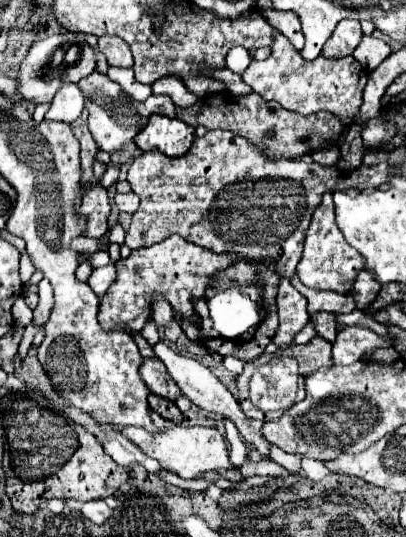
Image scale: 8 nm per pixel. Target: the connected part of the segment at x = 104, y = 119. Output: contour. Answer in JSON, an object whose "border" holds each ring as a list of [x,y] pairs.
{"border":[[[95,72],[89,76],[89,80],[85,80],[85,84],[89,84],[89,88],[103,88],[103,90],[87,90],[87,92],[83,92],[83,96],[85,96],[85,106],[89,110],[89,130],[91,130],[93,140],[97,142],[99,150],[105,150],[109,154],[121,150],[127,142],[135,140],[135,136],[147,126],[147,120],[151,114],[175,118],[175,104],[171,102],[169,96],[153,96],[151,94],[145,102],[137,102],[137,100],[129,98],[125,92],[121,92],[119,84],[115,84],[111,80],[105,82],[105,78],[101,80],[101,84],[97,84],[97,82],[99,82],[99,76]]]}

